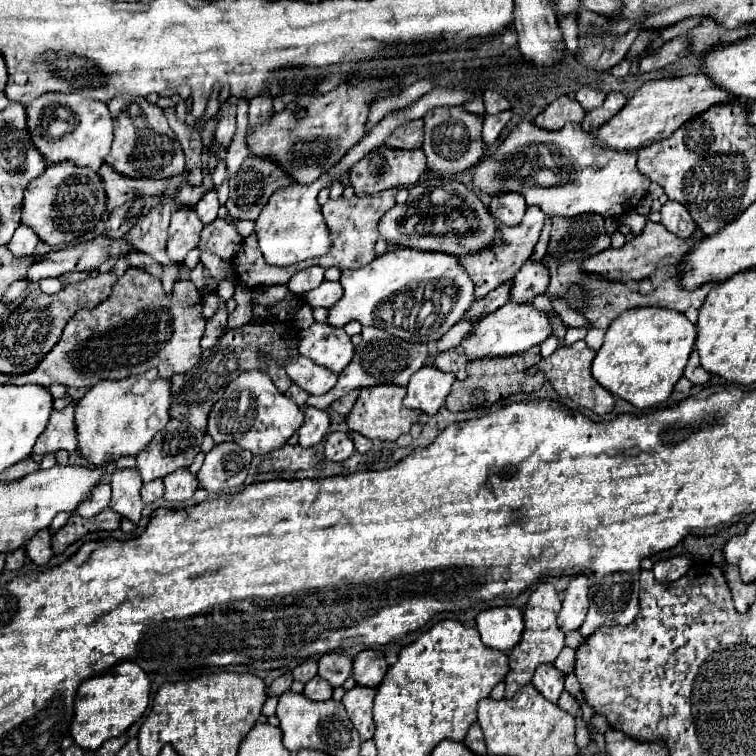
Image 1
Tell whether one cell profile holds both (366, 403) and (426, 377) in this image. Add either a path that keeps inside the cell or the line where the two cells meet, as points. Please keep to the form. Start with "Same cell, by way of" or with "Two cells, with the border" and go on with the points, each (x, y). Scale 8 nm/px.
Two cells, with the border (406, 387), (407, 395), (403, 400), (403, 404), (407, 408), (417, 409), (418, 411), (421, 411), (423, 413)

